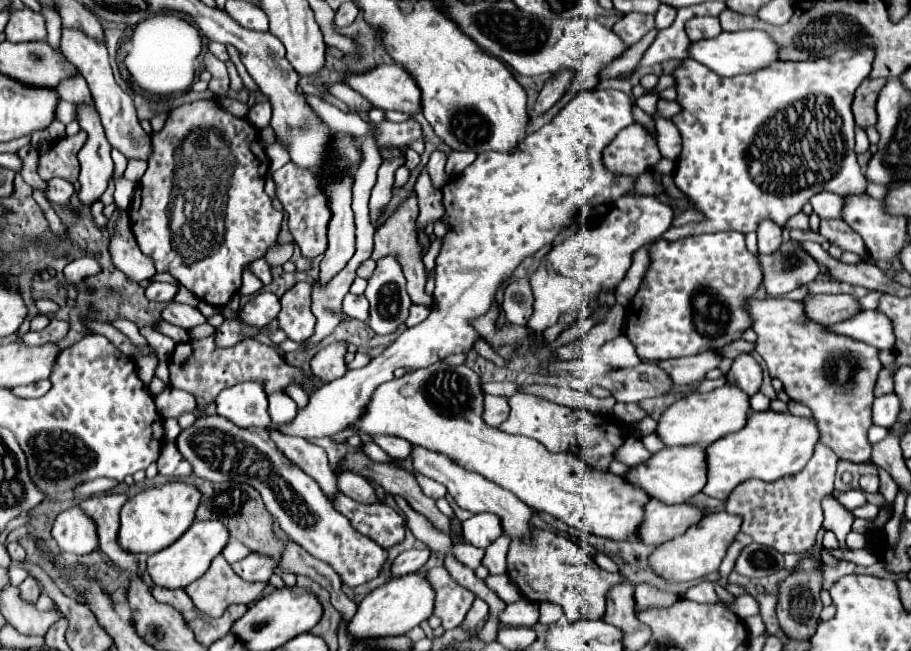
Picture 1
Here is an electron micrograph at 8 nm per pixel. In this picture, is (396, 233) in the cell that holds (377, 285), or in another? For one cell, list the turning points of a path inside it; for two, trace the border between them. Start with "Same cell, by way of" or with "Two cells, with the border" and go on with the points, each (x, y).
Two cells, with the border (376, 261), (386, 256), (397, 258), (407, 280), (406, 290), (413, 304)

